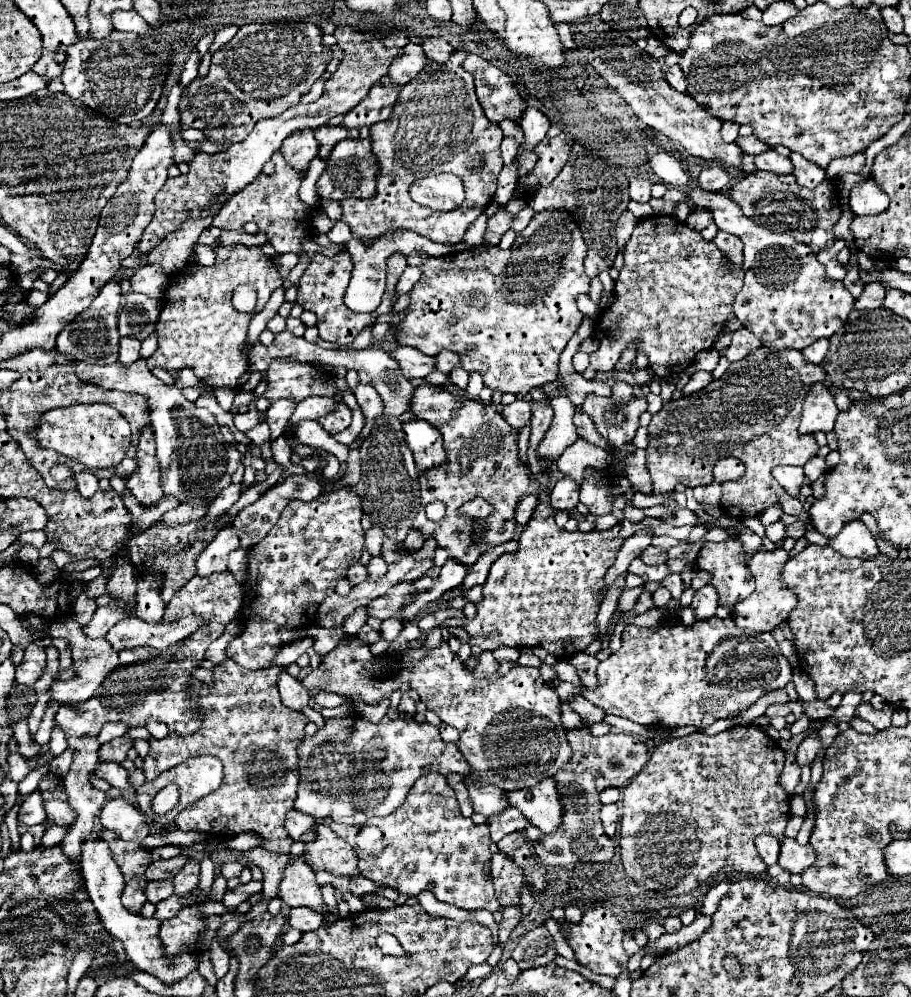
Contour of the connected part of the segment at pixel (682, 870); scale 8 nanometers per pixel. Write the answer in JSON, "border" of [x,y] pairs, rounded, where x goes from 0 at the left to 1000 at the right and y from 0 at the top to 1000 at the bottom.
{"border":[[[809,727],[783,739],[759,735],[723,745],[704,775],[684,791],[682,823],[697,823],[684,823],[682,834],[706,831],[704,842],[679,842],[686,876],[734,900],[763,896],[789,876],[838,878],[842,868],[829,854],[829,840],[859,838],[866,821],[866,799],[853,787],[859,765],[862,753],[831,727]]]}

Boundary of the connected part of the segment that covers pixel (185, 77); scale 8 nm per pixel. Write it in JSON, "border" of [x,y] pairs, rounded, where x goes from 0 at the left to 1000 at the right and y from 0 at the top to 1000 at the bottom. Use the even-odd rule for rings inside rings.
{"border":[[[212,49],[203,61],[203,69],[199,73],[199,85],[205,85],[210,79],[214,79],[218,75],[218,65],[221,65],[218,53],[216,53],[216,49]]]}

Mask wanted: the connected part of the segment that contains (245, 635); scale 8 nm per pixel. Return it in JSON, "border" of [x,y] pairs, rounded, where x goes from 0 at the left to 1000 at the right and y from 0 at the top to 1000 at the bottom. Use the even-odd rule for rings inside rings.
{"border":[[[374,490],[368,494],[355,494],[344,503],[319,503],[308,515],[302,529],[271,555],[271,581],[267,585],[267,607],[269,615],[267,633],[258,637],[247,655],[267,671],[289,671],[293,669],[311,651],[308,629],[337,629],[346,623],[348,611],[359,597],[368,593],[368,587],[381,579],[381,573],[387,565],[394,563],[398,553],[401,535],[396,531],[396,507],[390,492]]]}

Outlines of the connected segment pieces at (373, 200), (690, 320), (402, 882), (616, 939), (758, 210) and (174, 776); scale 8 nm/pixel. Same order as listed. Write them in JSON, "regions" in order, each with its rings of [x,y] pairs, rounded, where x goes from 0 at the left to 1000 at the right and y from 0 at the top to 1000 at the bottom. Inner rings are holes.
{"regions":[[[[497,51],[493,61],[486,63],[486,73],[495,73],[495,81],[504,81],[504,97],[513,97],[513,105],[508,105],[508,109],[513,109],[513,113],[517,113],[517,133],[521,133],[521,137],[513,137],[513,145],[508,145],[508,149],[504,149],[504,153],[499,153],[499,157],[495,157],[495,161],[491,161],[491,165],[486,165],[486,170],[491,170],[491,174],[499,174],[506,178],[506,182],[510,186],[510,202],[497,212],[475,212],[471,208],[456,204],[449,198],[449,188],[456,182],[456,174],[451,174],[451,170],[416,170],[414,178],[412,178],[414,180],[412,198],[374,202],[377,222],[383,224],[385,234],[390,238],[396,238],[398,242],[409,242],[409,238],[420,236],[420,232],[451,230],[477,244],[499,246],[499,244],[508,242],[508,234],[513,232],[513,228],[532,212],[535,204],[541,200],[543,190],[546,190],[546,176],[552,168],[550,153],[548,153],[552,133],[550,133],[548,125],[539,123],[532,117],[528,105],[521,105],[524,97],[521,97],[521,89],[519,89],[519,77],[515,71],[508,69],[508,61],[513,55],[515,55],[513,51]],[[524,157],[532,159],[532,163],[526,165],[526,170],[515,168],[515,161],[519,161]]],[[[719,216],[719,218],[710,218],[710,220],[704,220],[699,226],[697,226],[697,232],[690,240],[690,244],[686,246],[686,266],[684,270],[679,272],[679,280],[675,282],[675,300],[673,300],[673,306],[668,306],[666,310],[662,310],[658,314],[658,320],[655,320],[655,330],[658,330],[658,350],[653,354],[647,356],[647,368],[642,370],[642,378],[644,380],[651,380],[651,374],[653,372],[671,372],[673,366],[682,360],[682,354],[690,348],[690,346],[697,346],[699,348],[699,354],[708,354],[712,358],[712,370],[717,372],[717,376],[721,378],[734,378],[737,374],[743,376],[743,374],[750,374],[763,360],[763,356],[772,350],[780,350],[785,340],[789,338],[789,334],[796,330],[796,324],[800,322],[800,318],[805,316],[805,300],[807,300],[807,294],[816,288],[816,270],[813,268],[805,268],[800,262],[798,262],[798,256],[791,254],[783,242],[772,242],[772,238],[767,234],[763,234],[761,230],[756,230],[752,224],[745,224],[743,220],[734,218],[734,216]]],[[[471,775],[456,783],[456,787],[449,791],[445,805],[438,807],[429,817],[425,819],[409,819],[401,827],[394,829],[381,829],[379,842],[385,846],[385,850],[394,858],[394,874],[403,880],[416,886],[418,890],[431,890],[442,898],[456,900],[462,894],[473,894],[482,904],[495,906],[506,912],[535,912],[543,916],[550,908],[541,896],[541,886],[532,878],[532,870],[537,870],[539,862],[539,840],[537,840],[537,827],[521,827],[515,819],[508,819],[504,813],[504,807],[499,805],[497,791],[488,787],[488,779],[484,775]]],[[[647,910],[640,912],[640,920],[636,926],[627,926],[627,924],[618,924],[618,930],[622,932],[622,946],[625,950],[631,954],[633,964],[642,970],[647,970],[651,976],[658,978],[671,978],[671,980],[679,980],[686,972],[688,972],[688,964],[690,958],[686,956],[682,944],[684,944],[684,928],[679,926],[679,922],[675,920],[675,916],[666,910]]],[[[842,172],[818,174],[800,192],[800,198],[811,206],[818,218],[824,218],[831,226],[851,234],[864,234],[873,242],[890,248],[892,254],[908,250],[914,238],[914,226],[921,220],[921,192],[912,180],[906,180],[895,190],[879,188],[870,176],[849,176]]],[[[223,757],[223,759],[207,759],[207,761],[203,761],[203,765],[196,765],[196,767],[188,769],[188,771],[179,773],[172,781],[159,783],[155,789],[148,791],[150,811],[157,813],[157,815],[161,815],[161,817],[168,817],[168,813],[166,813],[166,795],[172,795],[172,793],[177,793],[179,789],[183,789],[183,787],[188,787],[188,785],[192,785],[192,787],[196,789],[196,795],[199,795],[199,803],[196,803],[196,807],[194,807],[194,809],[190,811],[190,815],[188,815],[188,817],[194,817],[194,815],[199,815],[201,811],[214,807],[214,805],[216,805],[221,799],[225,799],[227,795],[240,791],[240,787],[245,785],[245,767],[243,767],[243,763],[238,763],[238,759],[234,759],[234,757]]]]}

